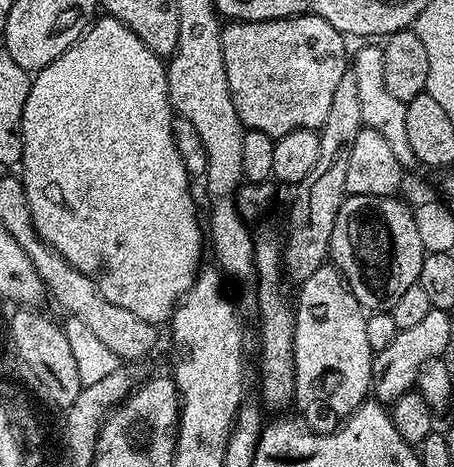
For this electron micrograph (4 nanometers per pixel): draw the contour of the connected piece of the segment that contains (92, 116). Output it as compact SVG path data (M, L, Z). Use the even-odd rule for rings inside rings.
M111 17L97 18L81 35L80 40L70 45L66 53L62 53L62 57L50 61L50 65L35 72L32 88L26 97L26 109L22 113L24 148L18 164L18 178L24 187L26 205L40 240L49 243L74 269L95 281L96 288L102 293L102 297L106 297L106 301L114 301L114 305L122 305L122 309L130 309L130 313L135 313L137 317L142 317L142 321L153 325L167 324L171 320L176 304L190 290L196 280L196 272L202 267L202 262L200 263L202 219L201 216L200 219L196 216L196 203L192 200L191 189L188 188L190 176L186 165L182 165L182 159L178 157L178 149L174 145L173 118L165 60L154 54L129 27L122 25L122 21Z

